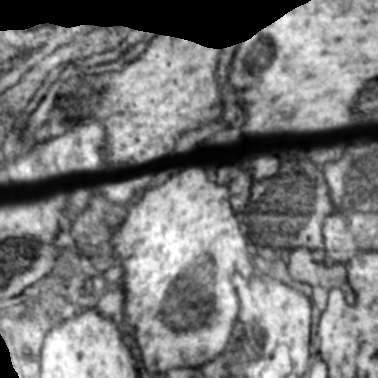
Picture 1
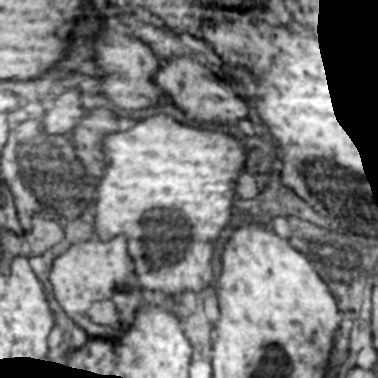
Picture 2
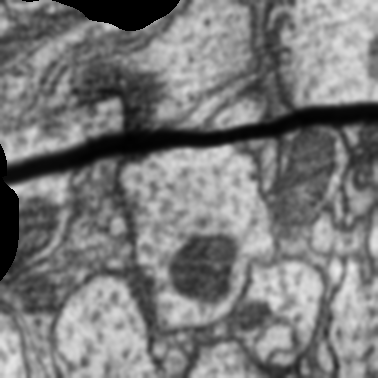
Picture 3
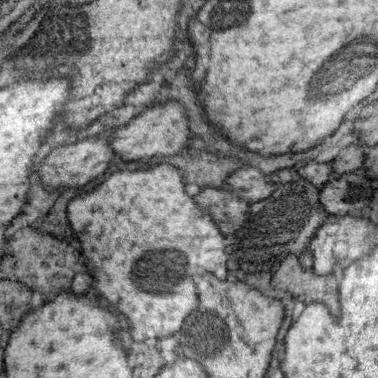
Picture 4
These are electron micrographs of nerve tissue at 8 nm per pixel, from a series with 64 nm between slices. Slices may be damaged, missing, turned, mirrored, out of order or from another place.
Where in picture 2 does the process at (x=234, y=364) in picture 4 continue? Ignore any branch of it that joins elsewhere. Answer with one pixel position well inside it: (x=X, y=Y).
(x=92, y=279)

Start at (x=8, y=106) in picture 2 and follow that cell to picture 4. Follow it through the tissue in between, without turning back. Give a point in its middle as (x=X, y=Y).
(x=319, y=174)

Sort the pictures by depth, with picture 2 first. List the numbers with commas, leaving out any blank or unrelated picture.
2, 3, 1, 4

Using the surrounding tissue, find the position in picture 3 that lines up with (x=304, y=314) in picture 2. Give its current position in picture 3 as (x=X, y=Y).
(x=82, y=350)

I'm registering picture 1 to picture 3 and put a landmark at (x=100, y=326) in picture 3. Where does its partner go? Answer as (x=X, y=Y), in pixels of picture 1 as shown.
(x=89, y=354)

